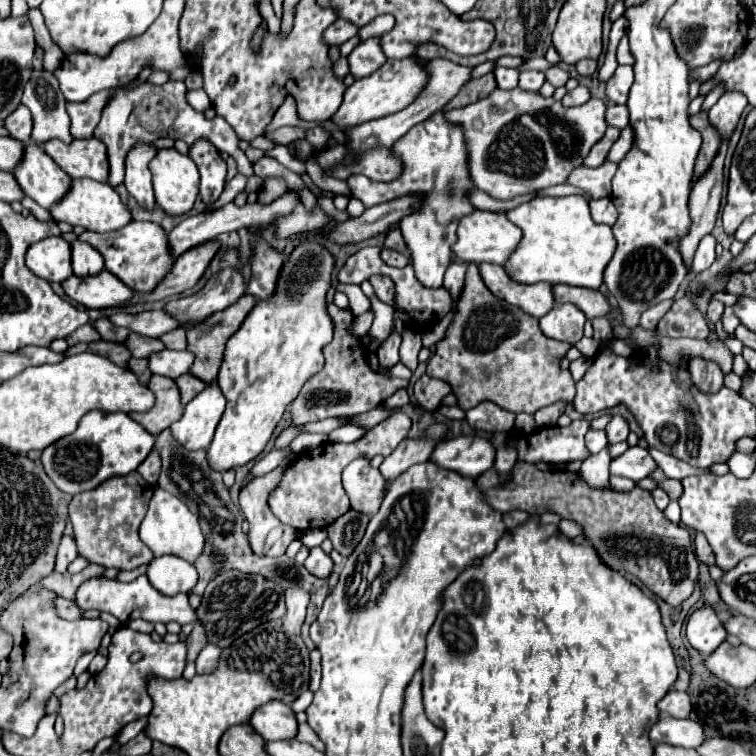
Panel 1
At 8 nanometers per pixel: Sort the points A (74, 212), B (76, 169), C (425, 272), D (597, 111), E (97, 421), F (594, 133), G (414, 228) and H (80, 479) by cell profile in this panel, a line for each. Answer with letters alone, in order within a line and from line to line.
A
B
C G
D F
E H

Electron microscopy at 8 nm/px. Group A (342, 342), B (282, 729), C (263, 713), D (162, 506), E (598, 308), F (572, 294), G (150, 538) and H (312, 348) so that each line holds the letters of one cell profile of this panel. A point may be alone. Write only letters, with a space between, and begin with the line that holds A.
A
B C
D G
E F
H

